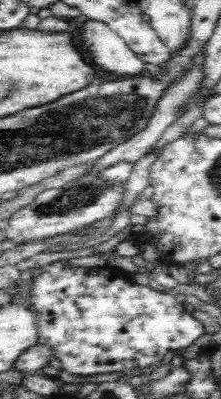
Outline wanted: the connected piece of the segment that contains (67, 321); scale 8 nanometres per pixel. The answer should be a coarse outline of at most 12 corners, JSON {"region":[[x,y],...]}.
{"region":[[117,267],[32,271],[62,370],[145,368],[205,334]]}

